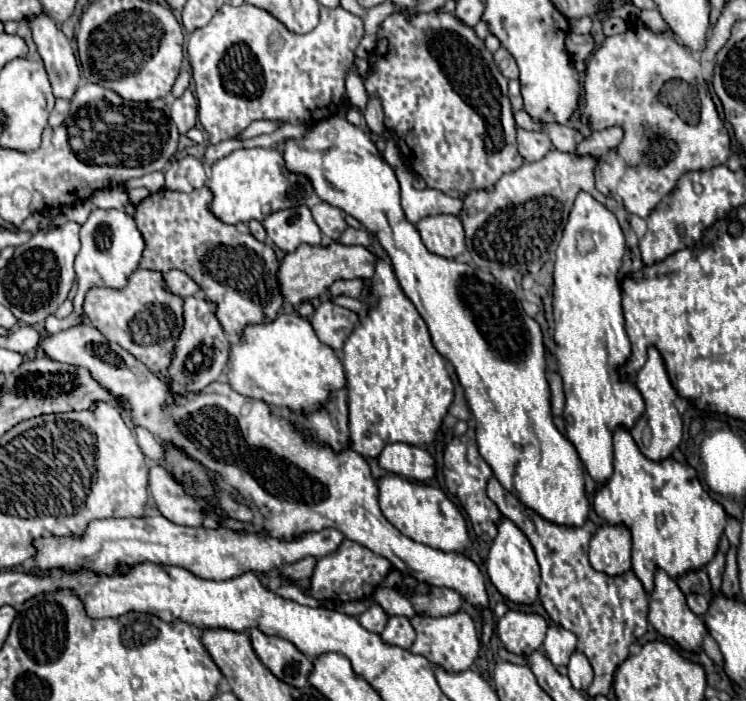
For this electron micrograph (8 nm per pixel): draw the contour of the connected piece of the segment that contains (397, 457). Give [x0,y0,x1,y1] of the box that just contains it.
[378,442,436,482]

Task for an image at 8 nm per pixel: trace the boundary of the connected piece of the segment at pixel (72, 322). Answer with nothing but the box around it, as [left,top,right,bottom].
[46,208,144,332]

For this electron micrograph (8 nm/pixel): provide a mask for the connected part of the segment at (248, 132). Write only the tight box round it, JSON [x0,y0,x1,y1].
[236,120,278,140]

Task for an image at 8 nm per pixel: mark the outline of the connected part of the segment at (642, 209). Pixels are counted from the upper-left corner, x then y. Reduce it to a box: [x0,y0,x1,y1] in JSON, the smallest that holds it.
[580,20,730,218]

